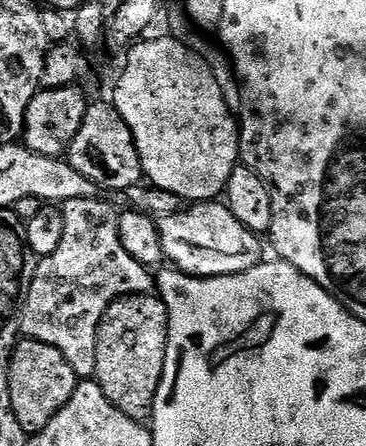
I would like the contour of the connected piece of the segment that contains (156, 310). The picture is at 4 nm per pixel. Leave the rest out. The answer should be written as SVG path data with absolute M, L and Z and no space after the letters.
M146 295L128 297L112 304L98 327L94 346L93 378L111 406L135 421L151 418L168 345L166 306L157 297L148 298Z

